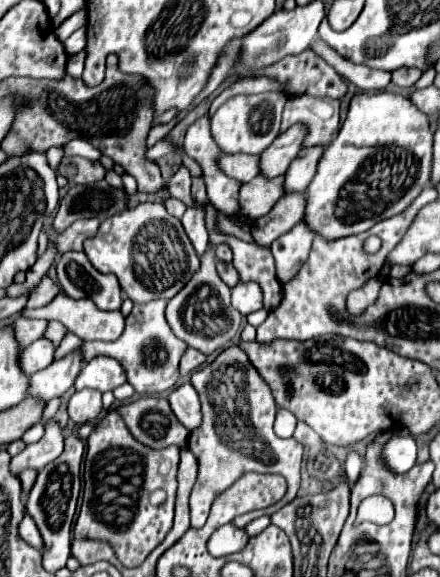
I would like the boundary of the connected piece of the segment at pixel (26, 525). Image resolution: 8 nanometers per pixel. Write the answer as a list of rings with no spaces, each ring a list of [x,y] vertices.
[[[25,516],[25,518],[21,520],[21,524],[19,524],[19,534],[21,534],[21,538],[23,538],[25,542],[29,542],[31,546],[35,546],[35,534],[39,534],[39,530],[37,530],[37,526],[33,524],[33,518]]]

